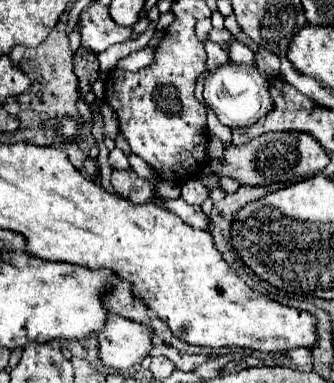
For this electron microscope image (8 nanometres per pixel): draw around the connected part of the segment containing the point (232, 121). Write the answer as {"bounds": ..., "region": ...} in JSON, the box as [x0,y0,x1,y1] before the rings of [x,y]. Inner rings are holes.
{"bounds":[204,62,274,128],"region":[[[226,62],[204,78],[204,102],[214,110],[218,120],[228,128],[250,126],[262,116],[272,112],[274,102],[270,96],[270,82],[254,68],[246,64]]]}

